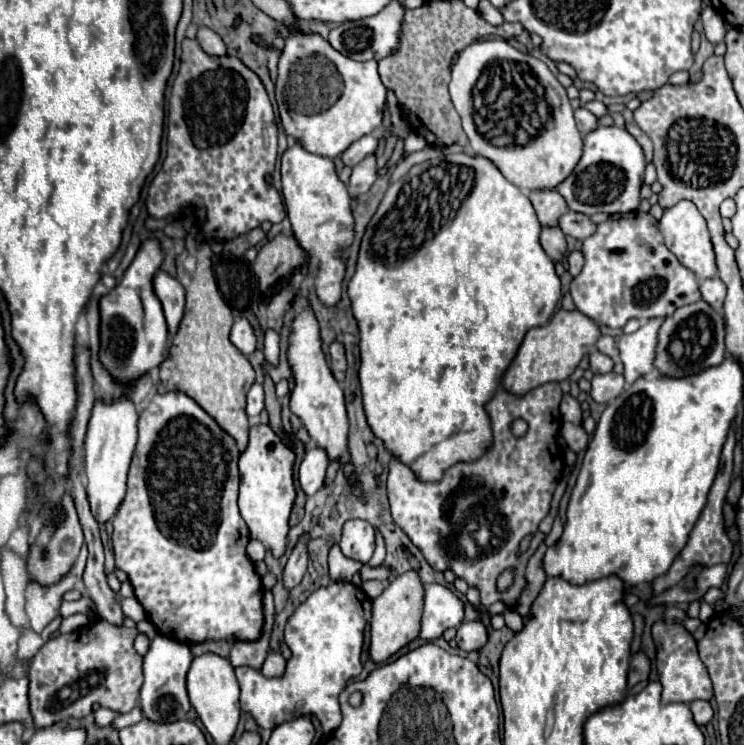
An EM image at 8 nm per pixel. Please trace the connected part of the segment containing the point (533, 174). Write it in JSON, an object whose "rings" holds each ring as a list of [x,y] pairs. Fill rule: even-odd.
{"rings":[[[484,40],[470,44],[452,66],[450,96],[462,118],[462,128],[470,138],[476,154],[492,160],[500,172],[524,192],[556,190],[576,168],[582,156],[582,134],[574,120],[574,110],[564,86],[548,70],[548,66],[512,48],[504,40]]]}

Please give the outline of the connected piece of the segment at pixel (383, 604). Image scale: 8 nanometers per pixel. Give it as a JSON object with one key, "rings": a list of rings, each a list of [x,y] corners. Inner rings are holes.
{"rings":[[[408,570],[400,576],[396,576],[384,588],[384,592],[372,602],[370,658],[374,662],[388,660],[392,654],[396,654],[400,648],[408,646],[418,636],[422,636],[424,640],[436,640],[446,630],[446,627],[438,622],[426,604],[420,599],[418,591],[419,577],[420,574],[416,570]],[[422,608],[424,608],[424,612],[422,612]],[[420,620],[422,620],[422,630],[420,630]]]}

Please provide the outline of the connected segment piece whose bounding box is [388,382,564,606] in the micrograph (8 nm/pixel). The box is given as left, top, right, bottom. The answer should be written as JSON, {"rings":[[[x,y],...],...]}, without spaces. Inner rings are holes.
{"rings":[[[558,382],[538,386],[522,398],[498,390],[486,404],[494,436],[486,454],[474,462],[450,466],[438,482],[422,482],[398,458],[392,456],[390,460],[388,500],[396,526],[422,550],[434,570],[450,568],[470,586],[478,586],[484,606],[496,600],[504,600],[508,606],[516,604],[524,586],[526,562],[544,540],[538,524],[550,510],[556,480],[564,468],[564,458],[556,444],[562,422],[560,402],[562,390]],[[514,418],[528,422],[528,434],[524,438],[512,436],[510,422]],[[526,536],[532,536],[532,540],[528,550],[520,554],[520,542]],[[504,570],[514,570],[514,580],[508,590],[500,592],[496,580]]]}

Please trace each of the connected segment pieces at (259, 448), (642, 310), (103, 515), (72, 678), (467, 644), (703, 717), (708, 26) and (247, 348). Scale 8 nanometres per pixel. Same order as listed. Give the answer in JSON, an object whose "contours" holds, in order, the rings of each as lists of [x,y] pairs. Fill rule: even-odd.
{"contours":[[[[258,424],[250,428],[248,448],[240,454],[240,514],[248,524],[250,538],[260,540],[274,558],[284,556],[288,544],[288,520],[296,502],[294,488],[294,448],[284,444],[284,440],[274,434],[274,430],[266,424]]],[[[628,212],[610,216],[598,224],[596,234],[584,240],[582,252],[586,264],[572,280],[570,294],[576,308],[598,324],[624,328],[632,318],[666,318],[678,308],[700,300],[696,276],[664,246],[658,224],[650,214]]],[[[122,398],[116,404],[102,404],[102,402],[94,404],[92,418],[88,422],[88,434],[86,434],[86,476],[88,476],[86,490],[88,490],[92,516],[100,524],[106,524],[116,516],[126,496],[128,468],[132,462],[136,436],[138,436],[136,422],[138,422],[138,414],[134,410],[134,404],[126,398]]],[[[98,620],[94,626],[84,626],[70,634],[58,634],[50,638],[30,664],[30,696],[32,716],[38,728],[54,722],[62,722],[70,716],[82,718],[92,712],[94,704],[112,708],[118,712],[130,712],[138,704],[140,688],[144,684],[142,656],[134,650],[136,628],[112,628],[106,620]],[[88,674],[96,674],[96,680],[82,680]],[[78,682],[78,696],[58,696],[62,688],[70,688]]],[[[482,620],[462,622],[460,628],[456,630],[456,642],[466,652],[480,650],[488,642],[488,630],[486,630],[484,622]]],[[[694,700],[694,702],[690,704],[690,708],[692,708],[694,720],[696,720],[696,724],[698,724],[698,726],[708,724],[708,722],[712,720],[712,716],[714,716],[712,706],[710,706],[710,702],[706,702],[706,700]]],[[[704,8],[702,10],[702,22],[704,22],[704,32],[706,32],[706,38],[712,42],[712,44],[718,44],[724,40],[726,36],[726,30],[724,30],[724,20],[722,16],[714,10],[714,8]]],[[[238,318],[234,322],[232,332],[230,332],[230,340],[244,356],[250,356],[256,348],[256,336],[254,336],[254,330],[246,318]]]]}

